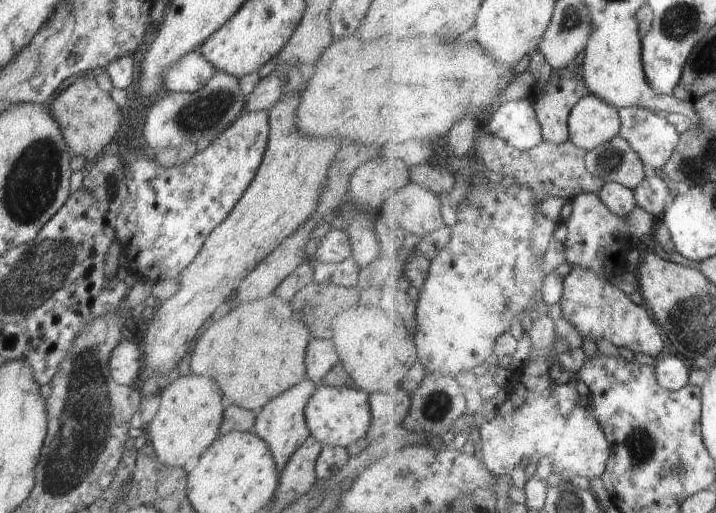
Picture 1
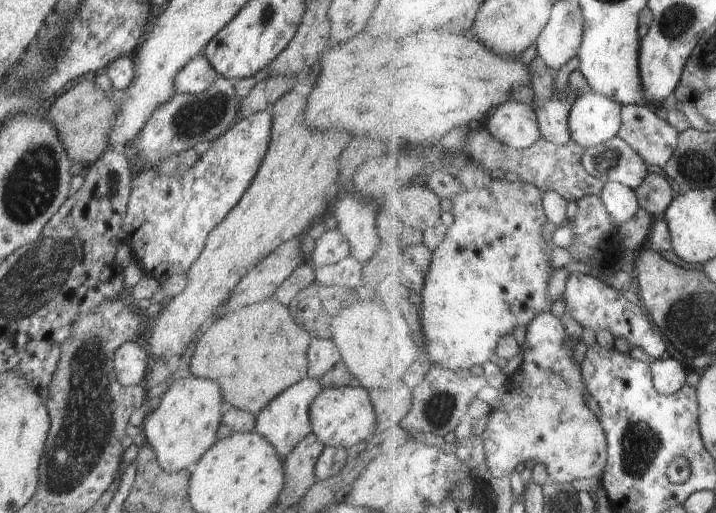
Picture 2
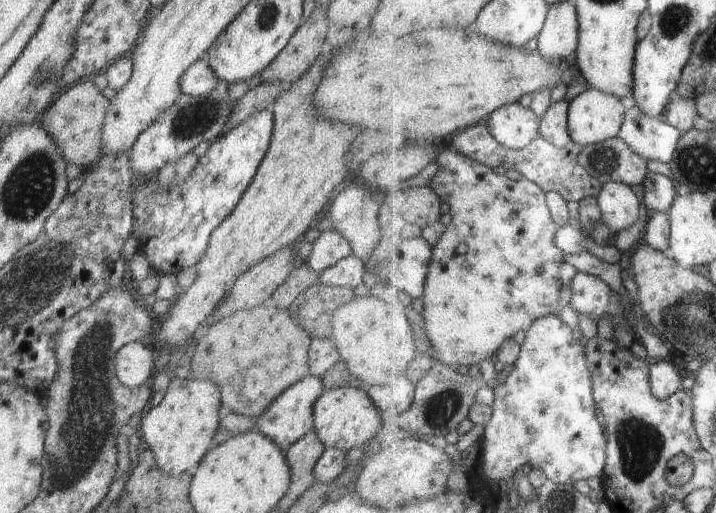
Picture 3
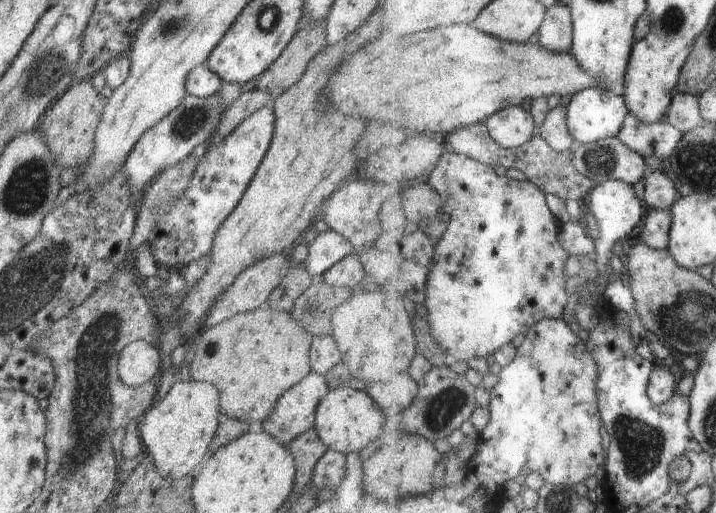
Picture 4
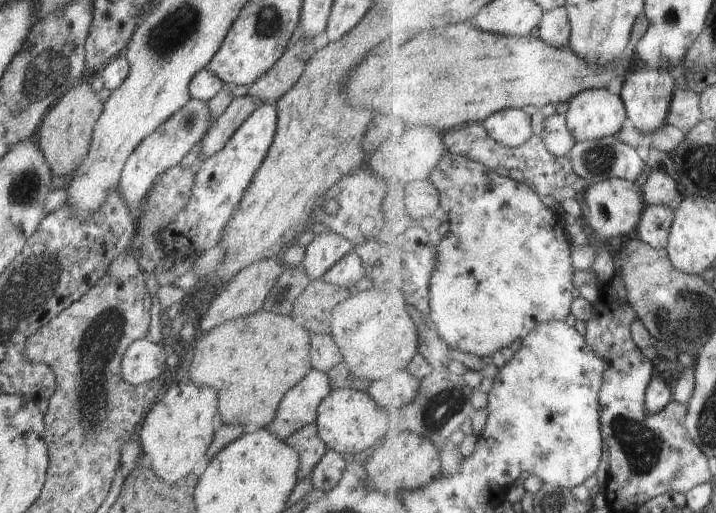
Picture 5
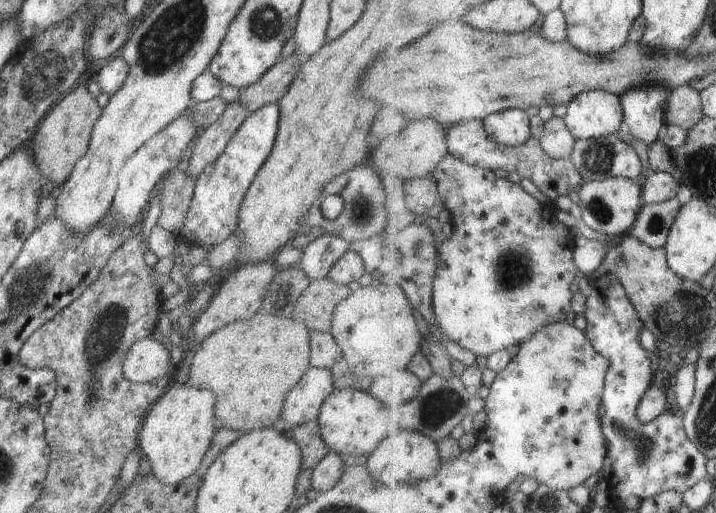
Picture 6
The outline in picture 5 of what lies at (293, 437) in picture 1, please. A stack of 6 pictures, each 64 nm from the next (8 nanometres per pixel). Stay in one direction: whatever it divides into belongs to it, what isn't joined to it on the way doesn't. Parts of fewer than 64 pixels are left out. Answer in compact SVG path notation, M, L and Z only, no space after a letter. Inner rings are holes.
M311 368L308 374L284 395L274 420L265 428L285 441L297 430L315 422L320 402L332 390L327 373Z

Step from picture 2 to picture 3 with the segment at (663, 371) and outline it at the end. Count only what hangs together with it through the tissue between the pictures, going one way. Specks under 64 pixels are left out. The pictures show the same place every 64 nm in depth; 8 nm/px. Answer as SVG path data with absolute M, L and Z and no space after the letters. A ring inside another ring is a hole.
M656 361L651 366L651 379L654 394L660 400L666 400L684 389L684 376L670 361Z

